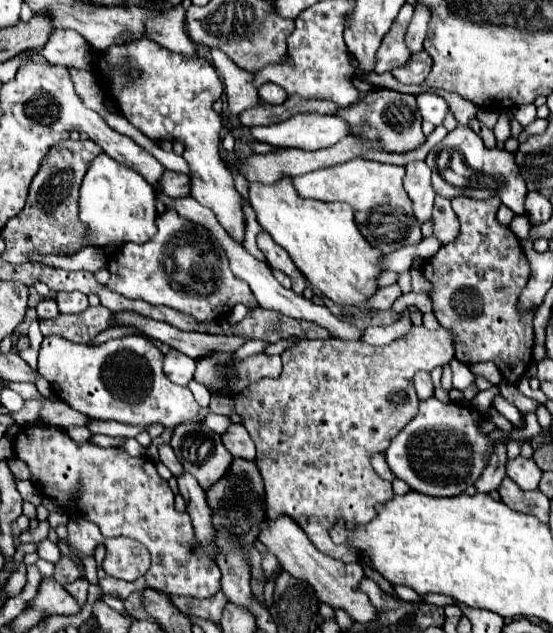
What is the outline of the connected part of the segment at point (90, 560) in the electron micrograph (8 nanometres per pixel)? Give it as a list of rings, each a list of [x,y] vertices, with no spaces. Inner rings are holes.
[[[70,548],[71,552],[75,554],[83,563],[85,569],[86,579],[91,583],[98,585],[97,578],[97,563],[93,556],[81,556],[78,552],[75,552]]]

